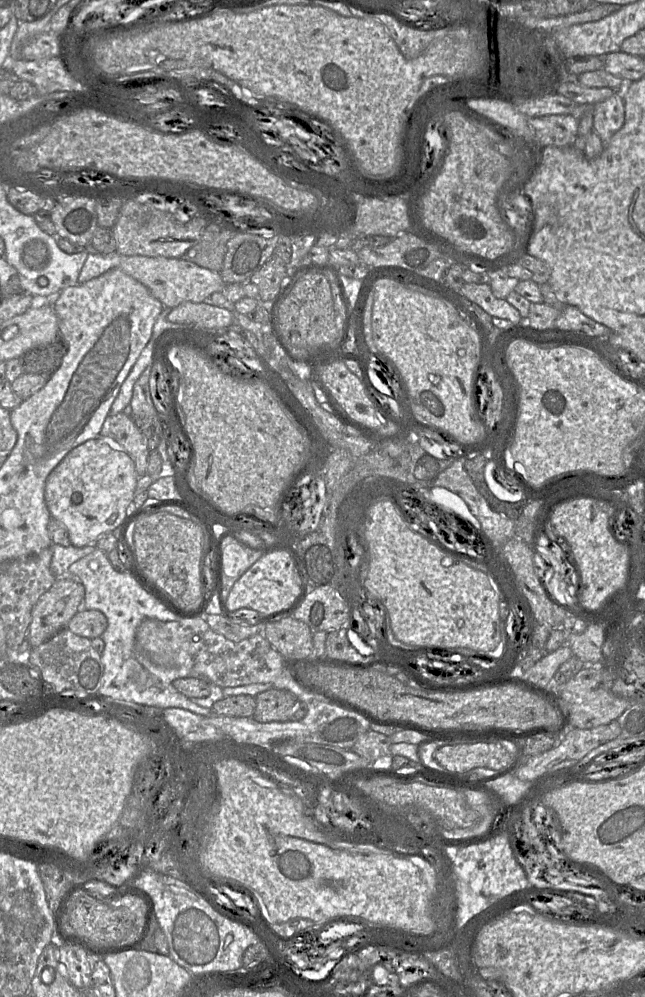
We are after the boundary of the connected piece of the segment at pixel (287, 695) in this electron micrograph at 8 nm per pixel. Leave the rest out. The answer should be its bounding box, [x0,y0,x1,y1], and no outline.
[252,688,297,723]

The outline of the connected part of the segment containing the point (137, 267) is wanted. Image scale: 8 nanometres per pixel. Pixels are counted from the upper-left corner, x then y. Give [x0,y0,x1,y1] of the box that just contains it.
[117,255,225,308]

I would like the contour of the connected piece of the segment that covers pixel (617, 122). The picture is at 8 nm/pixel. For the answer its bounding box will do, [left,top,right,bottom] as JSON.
[593,92,625,144]

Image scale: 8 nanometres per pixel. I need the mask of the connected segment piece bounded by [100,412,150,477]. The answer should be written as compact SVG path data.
M125 412L108 415L100 431L100 437L110 438L132 458L138 477L147 473L149 448L146 437L134 419Z

